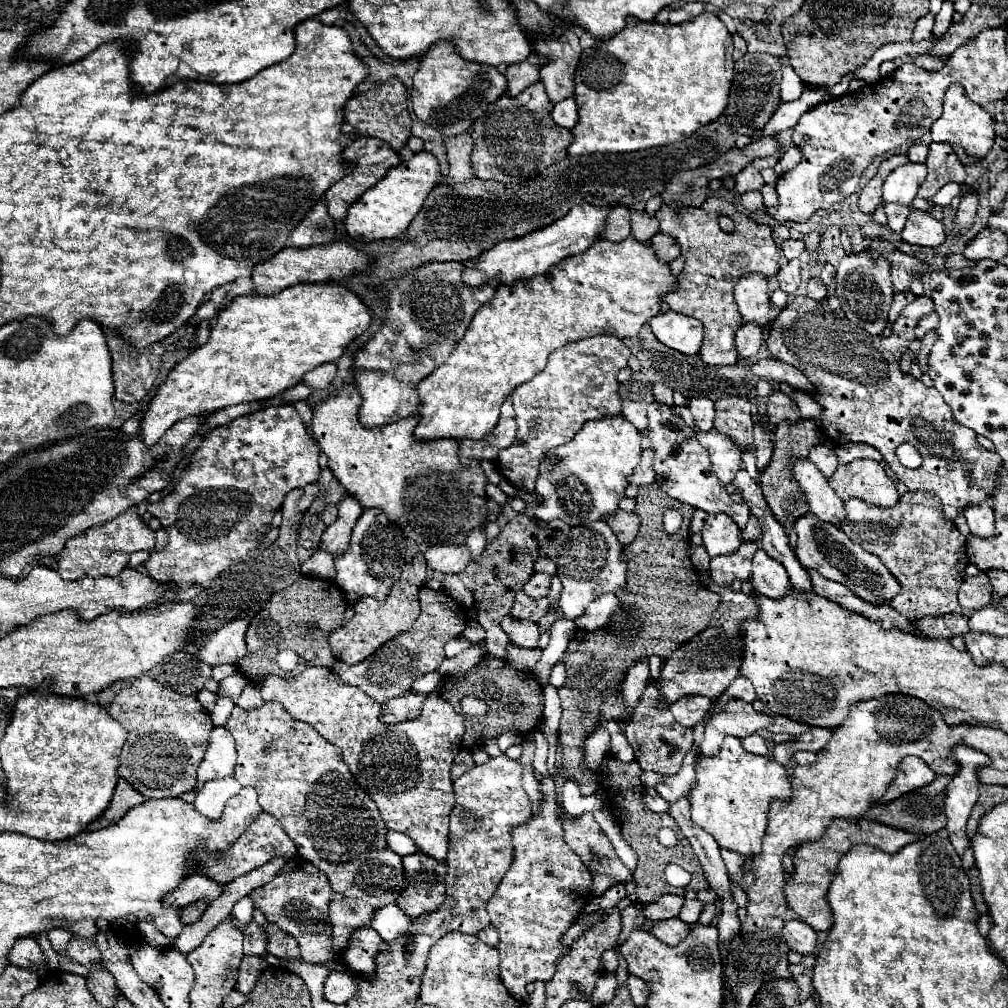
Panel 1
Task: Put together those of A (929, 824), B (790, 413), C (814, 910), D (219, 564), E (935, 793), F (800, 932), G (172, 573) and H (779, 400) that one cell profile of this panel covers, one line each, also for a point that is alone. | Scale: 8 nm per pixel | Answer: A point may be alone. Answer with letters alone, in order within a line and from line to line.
A E
B H
C
D G
F

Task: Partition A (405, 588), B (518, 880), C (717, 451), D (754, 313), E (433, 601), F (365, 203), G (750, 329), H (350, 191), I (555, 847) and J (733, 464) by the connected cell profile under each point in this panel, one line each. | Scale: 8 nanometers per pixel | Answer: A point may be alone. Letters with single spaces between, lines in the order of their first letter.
A
B I
C J
D
E
F
G
H

